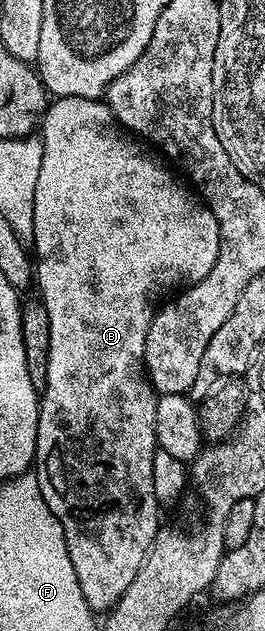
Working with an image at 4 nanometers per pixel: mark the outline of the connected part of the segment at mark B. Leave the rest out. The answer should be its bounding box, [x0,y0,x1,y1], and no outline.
[31,97,219,610]

